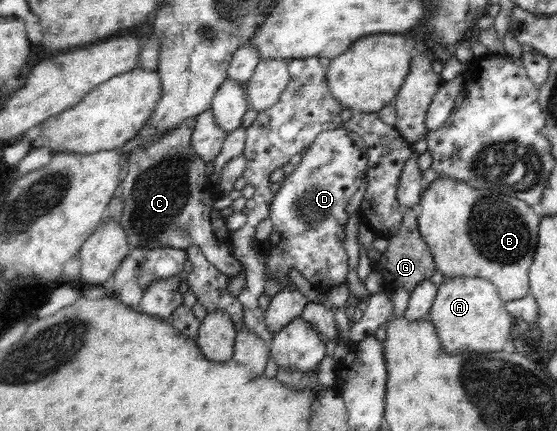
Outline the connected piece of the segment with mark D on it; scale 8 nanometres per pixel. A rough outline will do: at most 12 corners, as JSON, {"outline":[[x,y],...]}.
{"outline":[[322,132],[272,204],[281,290],[349,281],[348,205],[370,148]]}

